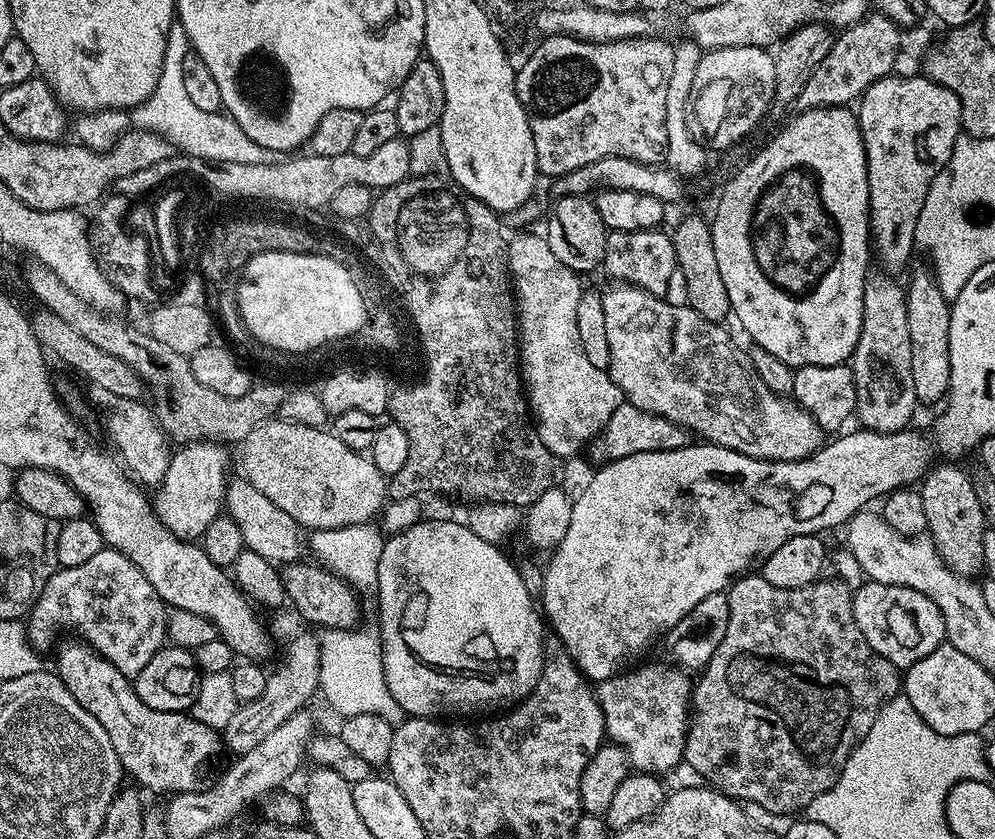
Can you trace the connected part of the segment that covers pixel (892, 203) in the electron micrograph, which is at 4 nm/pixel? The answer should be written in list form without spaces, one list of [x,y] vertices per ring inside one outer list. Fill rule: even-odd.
[[[889,74],[873,82],[858,100],[860,133],[868,159],[870,240],[874,245],[875,259],[876,256],[880,259],[879,267],[888,274],[900,274],[900,271],[903,273],[909,267],[913,259],[911,258],[912,248],[917,247],[918,214],[922,214],[926,194],[930,194],[930,186],[934,178],[950,162],[950,154],[957,140],[962,136],[960,103],[953,92],[946,90],[946,86],[936,84],[923,74],[896,75]]]

